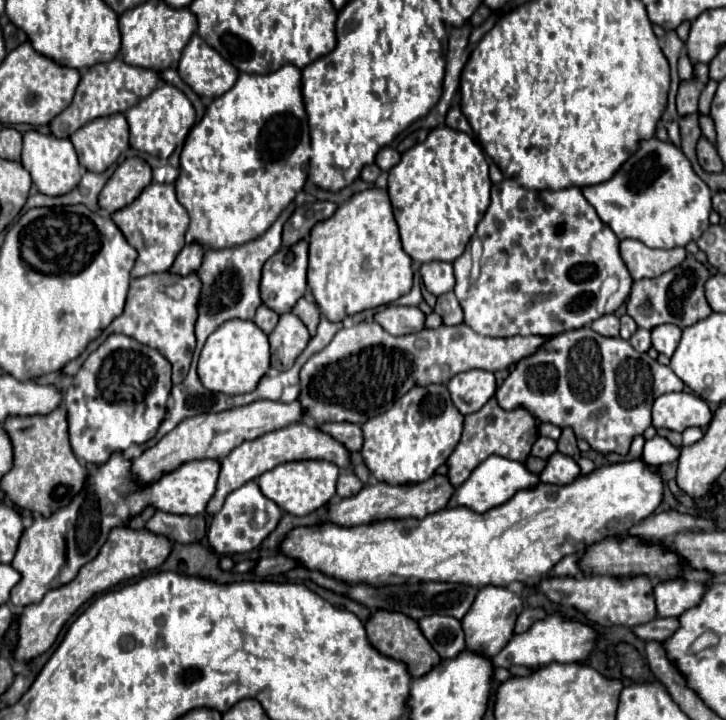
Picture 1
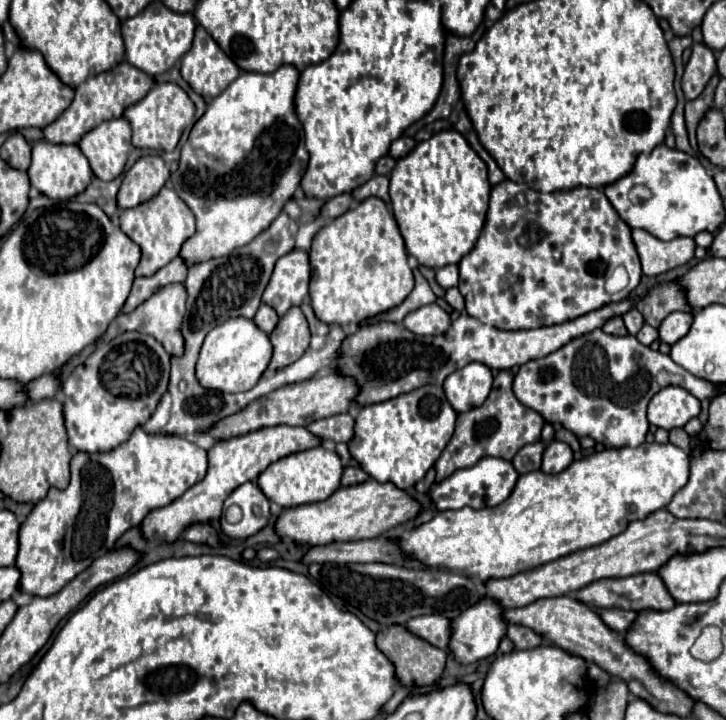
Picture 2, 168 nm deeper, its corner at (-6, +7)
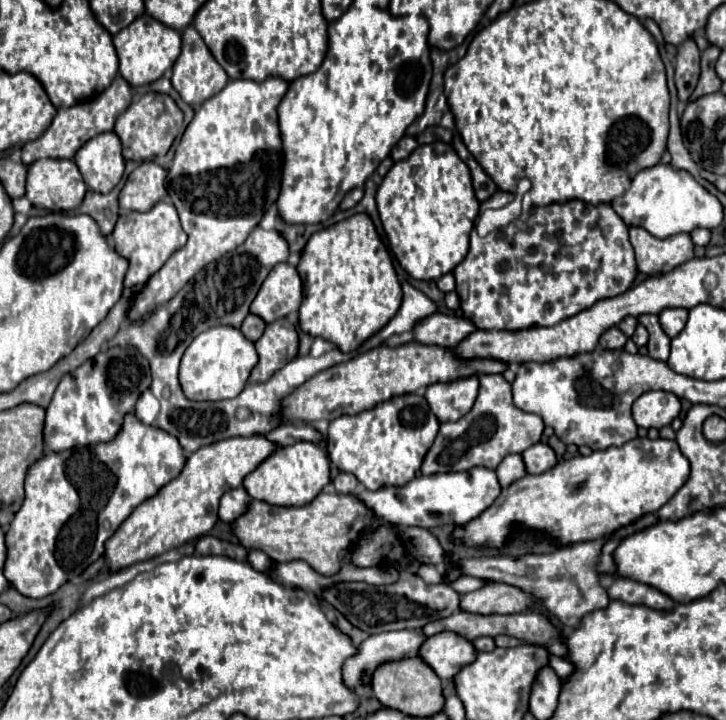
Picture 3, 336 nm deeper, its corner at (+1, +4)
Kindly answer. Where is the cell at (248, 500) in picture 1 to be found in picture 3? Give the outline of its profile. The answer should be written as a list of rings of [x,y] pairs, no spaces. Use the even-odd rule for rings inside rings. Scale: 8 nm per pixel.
[[[233,488],[221,496],[221,506],[219,506],[219,520],[223,522],[233,522],[247,510],[247,492],[243,488]]]

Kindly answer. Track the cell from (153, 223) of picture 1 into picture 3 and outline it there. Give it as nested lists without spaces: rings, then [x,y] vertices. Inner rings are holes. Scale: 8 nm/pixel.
[[[157,202],[149,212],[121,212],[113,230],[115,250],[129,260],[129,270],[125,274],[125,288],[145,284],[173,252],[177,252],[187,242],[187,234],[179,224],[179,216],[173,204]]]

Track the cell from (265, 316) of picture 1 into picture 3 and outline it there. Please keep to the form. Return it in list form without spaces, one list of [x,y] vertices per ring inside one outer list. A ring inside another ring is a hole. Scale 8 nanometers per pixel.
[[[249,314],[249,316],[243,320],[243,324],[241,324],[243,336],[245,336],[247,340],[251,340],[251,342],[257,342],[257,340],[261,338],[263,330],[265,330],[265,322],[263,322],[259,316],[255,316],[255,314]]]

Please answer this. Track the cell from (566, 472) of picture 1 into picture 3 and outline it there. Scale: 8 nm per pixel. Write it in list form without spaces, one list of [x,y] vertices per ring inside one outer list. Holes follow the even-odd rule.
[[[541,442],[527,448],[521,456],[523,456],[523,464],[525,464],[527,474],[541,474],[557,464],[557,458],[555,458],[555,452],[551,450],[551,446],[541,444]]]

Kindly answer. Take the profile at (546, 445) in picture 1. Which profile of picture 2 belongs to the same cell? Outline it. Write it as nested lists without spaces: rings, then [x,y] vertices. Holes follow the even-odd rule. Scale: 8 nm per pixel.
[[[536,441],[532,445],[524,445],[516,457],[512,459],[512,465],[518,473],[530,473],[530,471],[538,471],[540,463],[542,463],[542,455],[544,455],[544,443]]]

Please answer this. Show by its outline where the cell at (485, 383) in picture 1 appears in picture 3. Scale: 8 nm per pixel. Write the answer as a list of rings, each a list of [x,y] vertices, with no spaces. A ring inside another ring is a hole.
[[[477,376],[455,380],[449,384],[433,384],[425,392],[425,400],[439,422],[455,422],[465,416],[477,398]]]

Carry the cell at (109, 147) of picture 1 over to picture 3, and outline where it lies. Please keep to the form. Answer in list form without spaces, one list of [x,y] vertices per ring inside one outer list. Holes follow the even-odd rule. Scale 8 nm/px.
[[[103,132],[91,138],[75,154],[75,164],[89,190],[101,194],[113,190],[125,170],[125,158],[121,156],[121,142],[117,134]]]

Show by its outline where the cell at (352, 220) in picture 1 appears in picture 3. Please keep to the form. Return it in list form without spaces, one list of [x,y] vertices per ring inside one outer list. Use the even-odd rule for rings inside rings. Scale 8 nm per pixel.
[[[355,214],[315,232],[303,248],[297,272],[305,290],[299,308],[301,330],[335,344],[341,352],[357,350],[401,306],[403,292],[393,260],[367,214]]]

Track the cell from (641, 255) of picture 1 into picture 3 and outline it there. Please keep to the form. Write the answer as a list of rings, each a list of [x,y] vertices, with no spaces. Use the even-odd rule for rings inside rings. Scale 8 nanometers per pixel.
[[[629,228],[631,244],[635,248],[637,256],[637,268],[639,272],[653,276],[653,274],[665,274],[673,270],[675,266],[687,262],[693,258],[693,240],[689,234],[675,234],[669,238],[655,238],[645,228]]]

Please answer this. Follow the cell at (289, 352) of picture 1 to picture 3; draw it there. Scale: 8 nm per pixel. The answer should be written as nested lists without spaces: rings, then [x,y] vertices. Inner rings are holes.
[[[279,318],[265,326],[263,336],[255,342],[259,362],[251,372],[253,382],[269,380],[281,366],[297,356],[299,338],[295,326],[287,318]]]

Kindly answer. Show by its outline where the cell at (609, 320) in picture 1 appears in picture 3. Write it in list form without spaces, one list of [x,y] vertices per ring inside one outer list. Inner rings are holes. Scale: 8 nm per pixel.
[[[613,326],[613,328],[609,328],[609,330],[601,336],[597,350],[601,350],[601,352],[605,352],[605,350],[621,350],[621,348],[625,346],[625,342],[627,342],[627,336],[625,336],[619,328]]]

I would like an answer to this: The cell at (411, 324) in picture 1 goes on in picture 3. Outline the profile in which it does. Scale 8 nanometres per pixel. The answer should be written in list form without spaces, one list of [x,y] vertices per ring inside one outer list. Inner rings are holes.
[[[437,312],[417,322],[413,332],[415,332],[415,340],[421,344],[437,344],[437,346],[453,348],[457,346],[457,342],[461,342],[461,338],[473,334],[473,330],[477,330],[477,326],[471,320]]]

